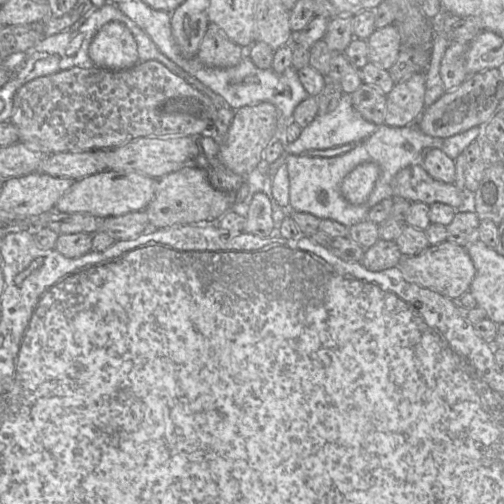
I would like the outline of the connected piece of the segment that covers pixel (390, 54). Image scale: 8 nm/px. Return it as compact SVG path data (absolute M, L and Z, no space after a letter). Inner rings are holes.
M394 24L376 29L366 41L370 62L385 70L394 65L401 48L400 34Z

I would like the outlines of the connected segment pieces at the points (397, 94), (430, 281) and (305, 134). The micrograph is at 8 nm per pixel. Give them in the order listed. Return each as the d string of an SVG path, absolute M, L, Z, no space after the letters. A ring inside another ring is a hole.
M418 72L396 83L386 95L384 124L404 127L415 123L425 109L426 73Z
M450 241L430 245L421 253L403 257L398 267L406 280L458 301L470 289L476 270L465 247Z
M343 94L336 109L325 115L317 115L307 127L303 128L299 138L287 145L286 153L303 155L310 150L362 142L377 127L353 108L350 94Z

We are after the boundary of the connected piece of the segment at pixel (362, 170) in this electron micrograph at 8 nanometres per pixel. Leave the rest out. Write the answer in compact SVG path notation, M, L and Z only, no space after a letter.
M365 162L356 166L342 181L341 194L353 205L367 201L379 177L380 168L374 162Z

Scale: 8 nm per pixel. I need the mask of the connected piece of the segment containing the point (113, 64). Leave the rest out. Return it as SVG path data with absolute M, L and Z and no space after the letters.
M121 22L105 24L94 36L88 50L95 66L122 71L139 62L137 42L131 31Z

